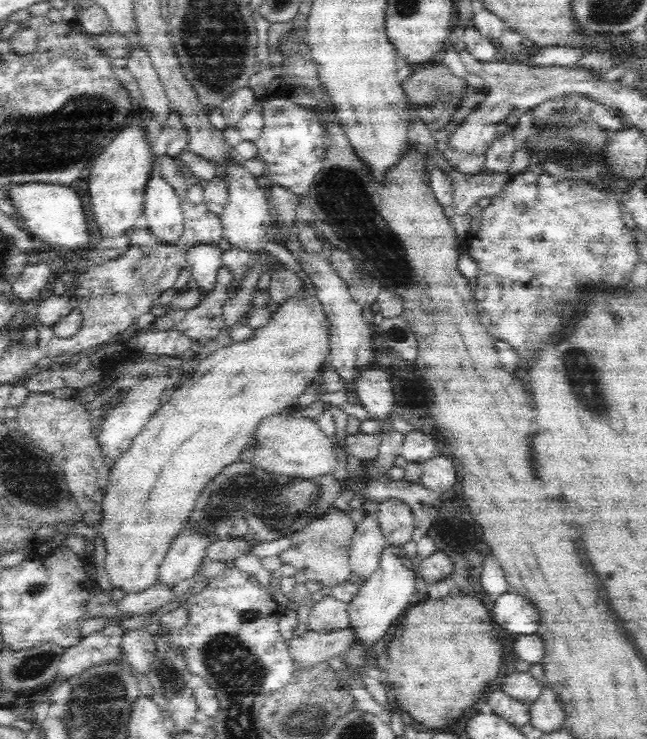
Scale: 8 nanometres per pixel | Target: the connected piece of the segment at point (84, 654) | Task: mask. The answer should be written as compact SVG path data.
M109 620L98 632L65 649L55 676L56 686L68 678L82 674L91 666L126 659L121 650L126 632L119 623Z

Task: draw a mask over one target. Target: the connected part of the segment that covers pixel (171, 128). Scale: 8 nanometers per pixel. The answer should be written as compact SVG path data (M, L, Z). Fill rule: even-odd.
M171 109L167 121L163 124L159 136L151 146L154 157L168 156L174 158L188 150L188 135L178 113Z

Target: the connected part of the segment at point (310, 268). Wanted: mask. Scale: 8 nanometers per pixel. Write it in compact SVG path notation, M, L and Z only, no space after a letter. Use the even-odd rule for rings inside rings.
M295 241L290 247L294 250L296 261L312 280L317 300L326 313L329 326L330 350L328 355L331 357L331 365L342 378L345 392L355 391L357 376L364 370L368 362L374 360L373 354L375 351L371 347L371 339L375 335L373 325L364 321L362 307L356 304L349 293L347 284L336 274L332 265L322 256L322 253L308 254Z

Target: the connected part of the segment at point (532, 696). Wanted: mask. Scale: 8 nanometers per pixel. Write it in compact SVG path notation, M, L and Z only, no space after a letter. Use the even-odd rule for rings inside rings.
M513 672L500 679L500 689L510 698L531 705L540 696L542 680L535 679L529 672Z

